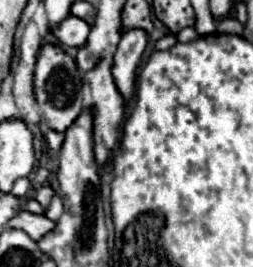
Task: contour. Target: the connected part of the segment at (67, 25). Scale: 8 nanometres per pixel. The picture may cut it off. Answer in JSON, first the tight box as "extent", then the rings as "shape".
{"extent":[55,16,89,48],"shape":[[[67,16],[57,28],[55,28],[55,36],[59,38],[59,42],[63,46],[73,46],[73,48],[81,48],[87,42],[89,36],[89,24],[77,16]]]}

